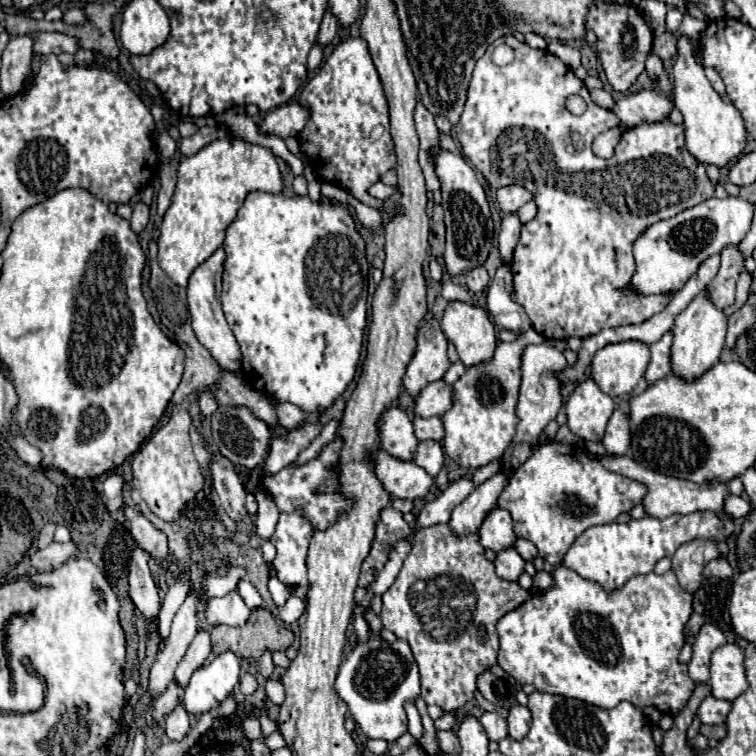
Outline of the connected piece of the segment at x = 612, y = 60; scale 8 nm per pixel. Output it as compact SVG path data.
M595 4L587 16L587 26L597 34L597 50L607 74L611 88L619 94L625 94L645 70L645 58L651 50L653 32L647 26L645 18L635 8L623 8L619 4Z

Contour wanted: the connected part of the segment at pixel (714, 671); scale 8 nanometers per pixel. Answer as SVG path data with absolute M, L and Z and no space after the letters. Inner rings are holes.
M725 644L711 656L711 694L733 702L749 688L745 674L745 656L737 644Z

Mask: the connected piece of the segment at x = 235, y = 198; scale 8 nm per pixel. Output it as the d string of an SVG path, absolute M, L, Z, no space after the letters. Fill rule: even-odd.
M241 138L215 140L195 156L181 160L177 186L171 206L163 216L157 240L159 266L171 280L175 280L175 284L187 288L193 270L223 246L227 226L235 220L245 196L253 190L269 194L279 194L283 190L283 178L275 156L263 146L249 144Z

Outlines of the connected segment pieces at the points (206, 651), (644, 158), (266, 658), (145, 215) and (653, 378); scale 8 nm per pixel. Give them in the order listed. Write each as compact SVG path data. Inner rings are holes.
M201 628L195 636L195 640L191 642L185 658L179 662L177 670L175 670L175 680L181 686L187 686L191 674L203 664L203 660L211 654L211 644L209 644L209 632L205 628Z
M501 38L501 40L495 40L493 44L489 44L485 56L477 62L475 66L475 72L473 72L473 78L471 78L471 84L469 84L469 90L467 90L467 102L463 106L463 114L461 114L461 120L459 124L455 126L455 136L463 148L463 154L471 160L471 164L485 176L485 180L489 182L491 188L503 188L503 186L511 186L511 184L521 184L525 186L531 194L533 194L533 200L537 202L537 216L535 220L523 224L523 230L521 230L521 238L515 246L515 252L513 252L513 264L511 264L511 274L513 274L513 294L511 298L523 306L525 314L529 316L531 320L531 326L545 338L549 340L567 340L567 338L587 338L587 336L593 336L593 334L599 334L601 330L605 328L617 328L617 326L627 326L627 324L641 324L645 320L649 320L651 316L659 314L665 310L665 306L669 304L669 300L673 298L675 292L665 292L665 294L649 294L649 296L643 296L643 294L637 294L631 290L631 278L635 274L635 258L633 258L633 242L655 222L661 220L661 208L691 208L691 206L697 206L701 204L703 200L711 198L715 188L711 186L711 182L707 180L705 176L705 166L701 166L687 150L685 150L685 140L683 140L683 126L675 126L671 124L669 120L665 122L659 122L659 124L641 124L641 126L635 126L631 130L625 130L617 148L615 148L615 154L607 160L595 156L593 152L593 142L595 138L609 130L609 128L615 128L619 124L617 116L611 112L611 110L605 110L605 108L599 108L591 98L589 98L589 92L585 88L585 84L573 74L571 68L567 68L559 58L555 58L553 54L549 54L547 50L535 50L535 48L529 48L527 44L521 44L517 42L515 38ZM499 44L509 44L515 52L515 60L507 66L495 66L491 62L491 54L493 50L499 46ZM571 94L579 94L585 102L587 102L587 110L581 114L581 116L575 116L567 110L565 106L565 100L571 96Z
M265 652L265 654L261 656L261 660L259 660L259 672L261 672L265 678L269 678L269 676L273 674L273 670L275 670L275 664L273 664L273 658L271 658L271 652Z
M137 202L135 206L133 206L133 216L131 216L131 228L139 234L139 232L143 232L145 230L145 226L147 226L147 222L149 222L149 206L147 204L143 204L143 202Z
M667 332L661 340L657 340L655 344L649 346L651 350L651 362L645 370L645 382L647 386L655 384L657 380L663 380L671 368L669 368L669 348L671 348L671 340L673 340L673 334Z

